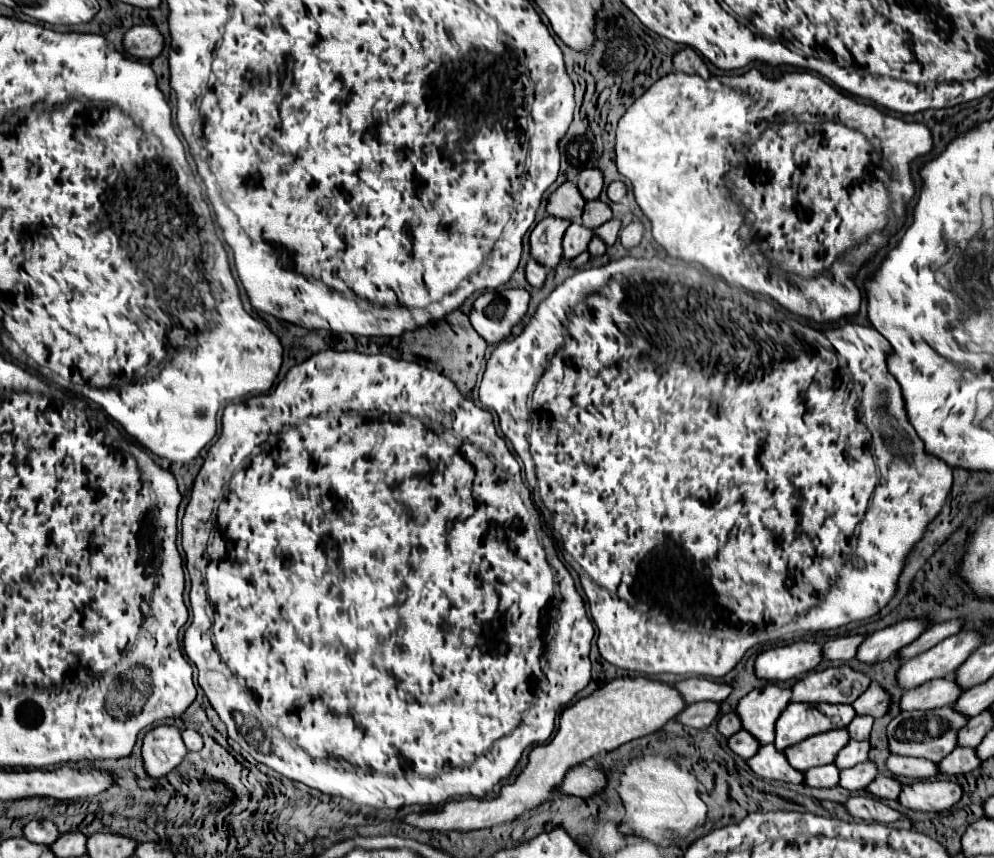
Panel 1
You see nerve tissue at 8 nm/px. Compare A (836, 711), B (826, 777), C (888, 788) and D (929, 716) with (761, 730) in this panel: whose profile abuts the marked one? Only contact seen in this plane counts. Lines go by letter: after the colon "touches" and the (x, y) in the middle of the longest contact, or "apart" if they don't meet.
A: touches (777, 721)
B: apart
C: apart
D: apart

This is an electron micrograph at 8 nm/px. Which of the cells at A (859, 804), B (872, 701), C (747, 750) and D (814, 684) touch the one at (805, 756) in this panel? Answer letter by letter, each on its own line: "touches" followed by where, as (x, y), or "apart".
A: apart
B: apart
C: apart
D: apart

